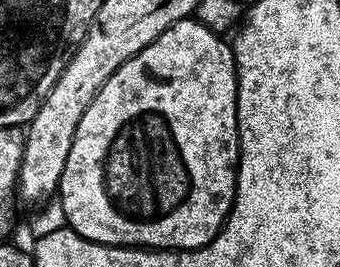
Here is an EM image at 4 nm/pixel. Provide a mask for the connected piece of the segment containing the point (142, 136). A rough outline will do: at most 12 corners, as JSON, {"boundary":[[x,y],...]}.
{"boundary":[[196,17],[91,100],[59,199],[198,250],[237,191],[233,48]]}

